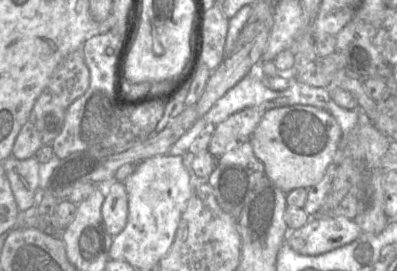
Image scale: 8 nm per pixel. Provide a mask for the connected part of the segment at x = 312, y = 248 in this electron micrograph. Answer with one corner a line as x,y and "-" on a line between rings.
343,216
311,217
304,226
291,230
285,243
301,255
319,255
356,240
361,228

